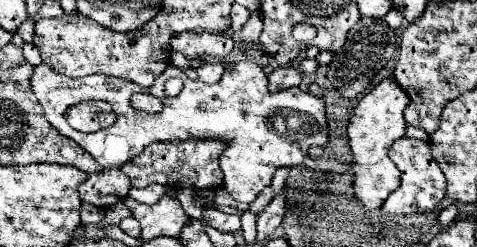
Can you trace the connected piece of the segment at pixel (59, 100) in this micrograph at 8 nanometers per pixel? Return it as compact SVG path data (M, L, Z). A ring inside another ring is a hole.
M252 60L236 62L224 70L222 80L216 84L204 84L190 80L180 68L168 66L154 84L146 90L164 102L162 114L144 116L130 106L130 96L142 92L142 88L130 80L94 74L90 78L68 78L56 74L50 66L40 64L32 76L32 90L44 108L48 122L64 136L82 146L102 168L120 168L138 156L152 142L170 140L222 140L226 150L220 156L220 168L224 172L224 190L238 202L254 202L262 188L266 188L274 172L282 166L298 166L310 146L326 146L328 124L324 114L324 102L300 88L286 88L278 92L268 90L268 76L262 66ZM168 78L180 78L184 82L182 92L176 98L164 96L164 82ZM82 100L104 100L116 114L116 124L98 130L96 134L82 134L70 128L66 122L66 110Z

